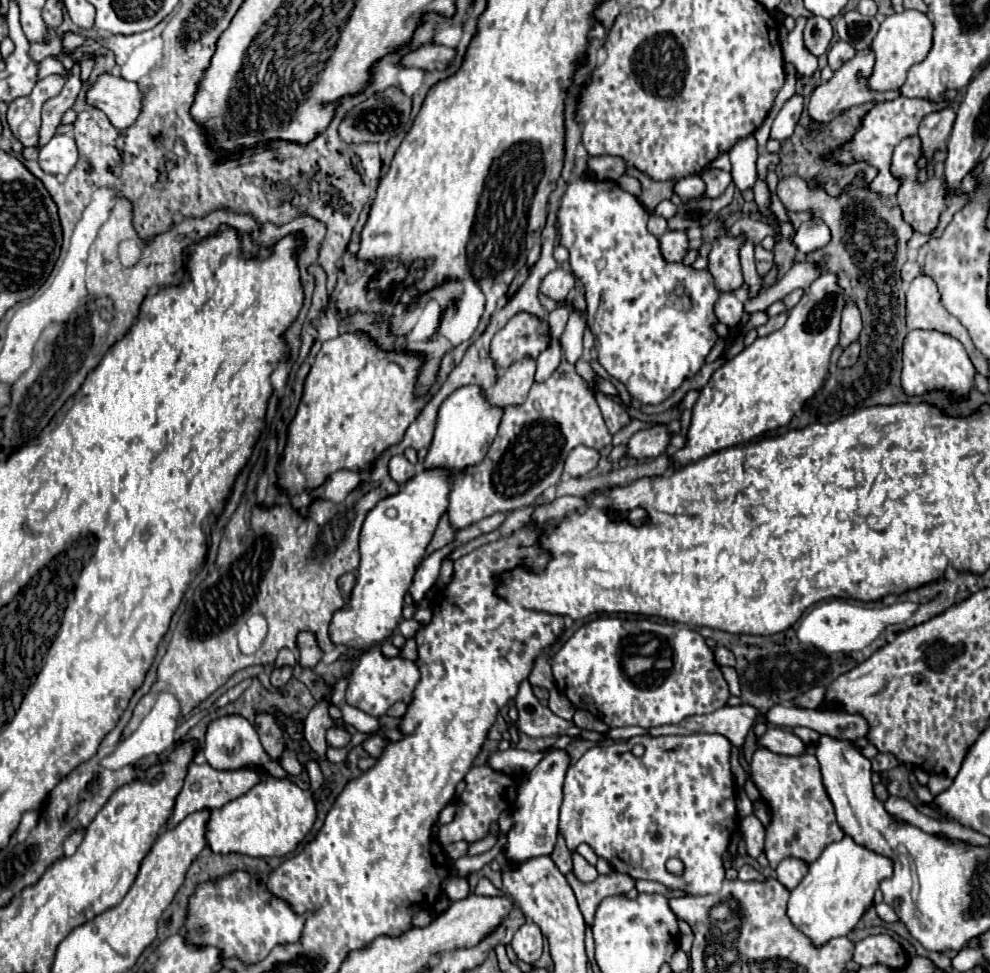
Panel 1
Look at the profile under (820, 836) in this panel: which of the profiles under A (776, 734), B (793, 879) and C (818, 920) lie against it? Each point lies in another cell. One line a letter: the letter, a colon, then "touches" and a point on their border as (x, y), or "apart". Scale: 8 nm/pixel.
A: touches (780, 753)
B: touches (793, 857)
C: touches (827, 846)

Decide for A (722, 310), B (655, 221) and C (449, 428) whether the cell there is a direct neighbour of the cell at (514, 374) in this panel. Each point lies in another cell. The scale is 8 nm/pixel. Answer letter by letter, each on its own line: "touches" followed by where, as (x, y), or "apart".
A: apart
B: apart
C: touches (493, 405)

